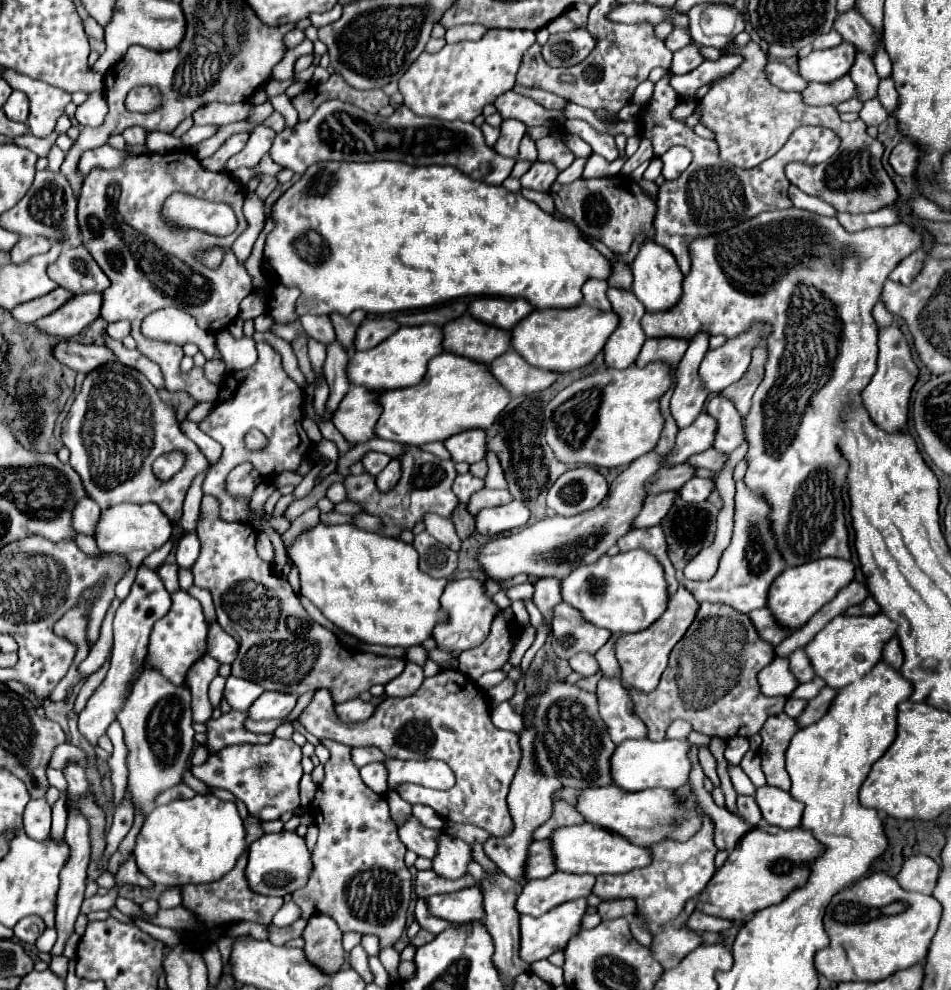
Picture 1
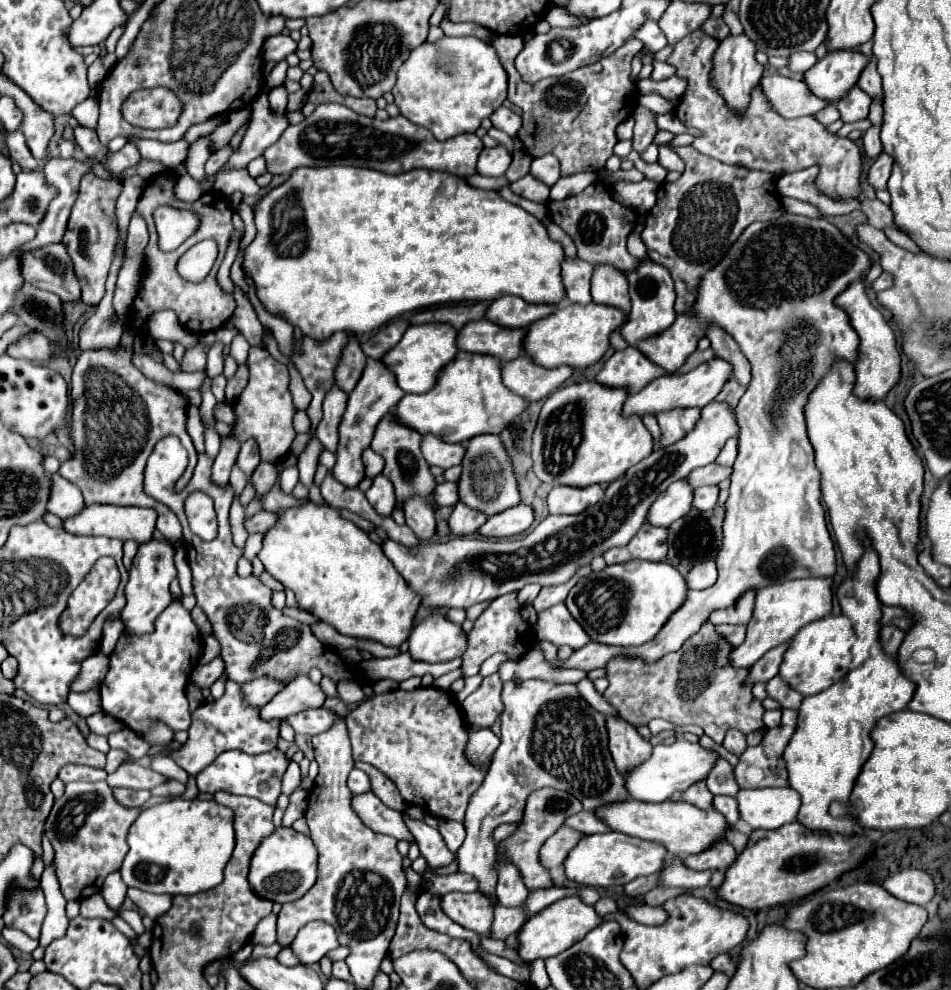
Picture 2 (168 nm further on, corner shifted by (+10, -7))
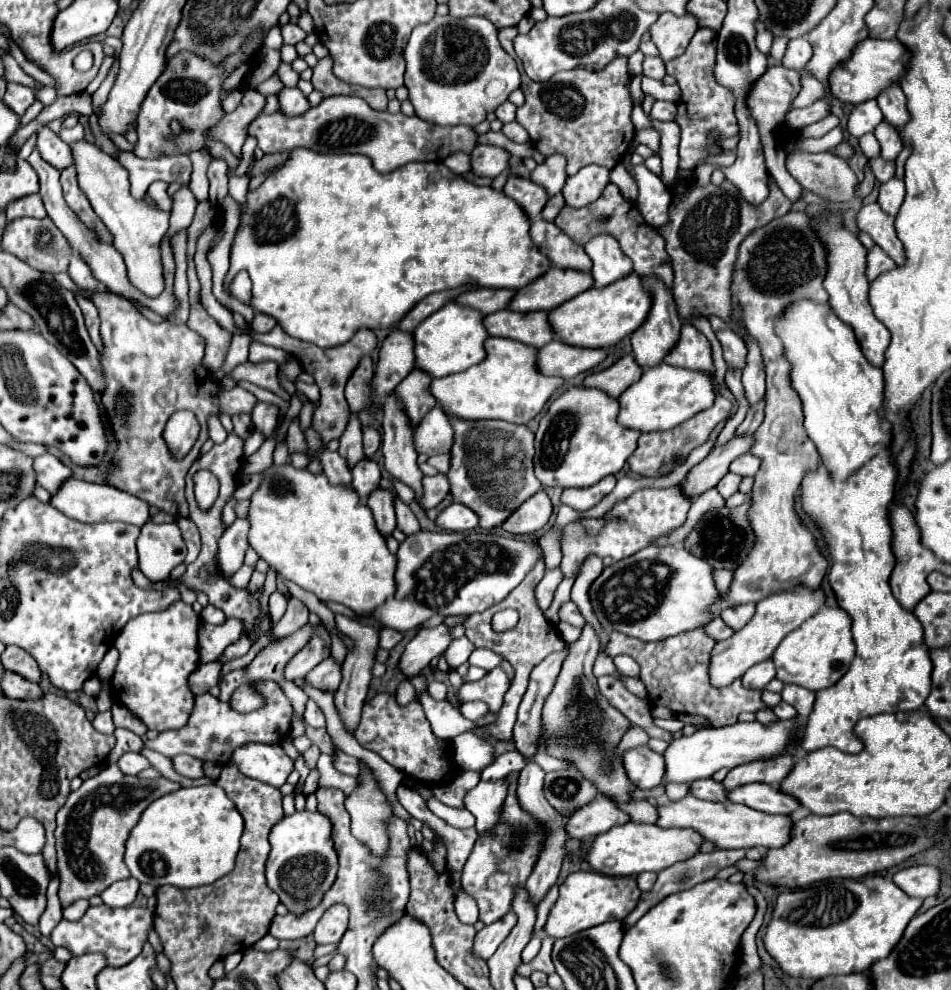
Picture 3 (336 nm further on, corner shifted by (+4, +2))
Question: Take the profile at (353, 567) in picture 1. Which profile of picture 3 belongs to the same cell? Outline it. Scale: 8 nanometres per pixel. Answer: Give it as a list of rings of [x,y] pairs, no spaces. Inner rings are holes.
[[[289,461],[271,465],[261,475],[261,483],[249,499],[249,545],[269,567],[301,589],[315,593],[321,601],[337,601],[363,615],[375,611],[395,595],[397,557],[389,553],[383,537],[379,537],[371,509],[351,487],[331,485],[325,473],[311,473],[307,467],[295,469]]]

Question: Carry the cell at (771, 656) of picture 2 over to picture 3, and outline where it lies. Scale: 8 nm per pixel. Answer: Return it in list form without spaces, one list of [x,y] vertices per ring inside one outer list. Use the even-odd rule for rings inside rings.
[[[769,659],[769,661],[763,661],[759,665],[753,665],[743,675],[741,683],[747,689],[759,689],[759,691],[763,691],[771,679],[775,679],[775,667],[773,667],[773,661]]]

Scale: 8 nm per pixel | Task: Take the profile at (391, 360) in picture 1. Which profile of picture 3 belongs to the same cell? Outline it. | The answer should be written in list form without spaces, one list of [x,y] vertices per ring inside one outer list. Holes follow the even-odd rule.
[[[447,303],[443,309],[427,317],[419,329],[413,331],[415,337],[415,367],[423,369],[431,377],[445,377],[469,369],[471,365],[481,363],[485,353],[485,339],[489,337],[483,325],[483,313],[459,303]]]

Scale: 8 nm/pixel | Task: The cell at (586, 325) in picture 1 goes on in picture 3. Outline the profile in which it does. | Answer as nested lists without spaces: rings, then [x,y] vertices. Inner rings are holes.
[[[631,271],[621,281],[613,281],[611,285],[597,289],[591,287],[579,297],[573,297],[571,301],[565,301],[559,305],[559,309],[553,309],[549,313],[549,321],[557,333],[557,337],[569,345],[577,347],[611,347],[619,343],[623,337],[631,335],[635,329],[643,325],[651,309],[651,293],[643,287],[641,277]]]

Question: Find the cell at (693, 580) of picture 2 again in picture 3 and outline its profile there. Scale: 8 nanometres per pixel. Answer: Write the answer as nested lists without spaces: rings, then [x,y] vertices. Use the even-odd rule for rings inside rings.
[[[717,569],[717,571],[715,571],[715,583],[717,583],[719,589],[723,589],[723,591],[729,591],[729,587],[731,587],[731,583],[733,583],[731,577],[733,577],[733,573],[731,573],[729,569],[725,569],[725,571],[723,571],[723,569],[721,569],[721,571]]]

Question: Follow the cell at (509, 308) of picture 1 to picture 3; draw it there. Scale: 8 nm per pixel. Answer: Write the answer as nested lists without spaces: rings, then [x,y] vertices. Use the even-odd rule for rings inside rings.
[[[549,267],[541,277],[519,289],[509,305],[513,311],[551,311],[573,299],[581,291],[593,287],[593,277],[587,271]]]

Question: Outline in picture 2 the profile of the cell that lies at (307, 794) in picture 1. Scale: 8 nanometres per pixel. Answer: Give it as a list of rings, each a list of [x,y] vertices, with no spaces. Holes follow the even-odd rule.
[[[291,762],[285,776],[283,776],[283,794],[285,796],[291,796],[301,784],[301,770],[299,770],[299,764],[297,762]]]

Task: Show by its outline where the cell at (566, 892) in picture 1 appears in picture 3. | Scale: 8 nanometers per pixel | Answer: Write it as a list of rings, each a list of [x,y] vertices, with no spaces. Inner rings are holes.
[[[511,911],[507,913],[507,917],[503,917],[501,921],[497,923],[491,923],[491,925],[485,925],[477,937],[475,937],[475,945],[473,945],[473,955],[479,957],[479,959],[489,959],[497,947],[507,939],[507,935],[511,933],[513,925],[517,923],[517,915]]]

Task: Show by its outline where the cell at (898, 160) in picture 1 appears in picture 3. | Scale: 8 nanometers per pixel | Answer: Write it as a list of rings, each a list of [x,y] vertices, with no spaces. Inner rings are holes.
[[[873,157],[873,159],[869,161],[869,167],[871,167],[875,179],[881,181],[881,183],[889,181],[889,179],[895,175],[895,165],[893,165],[891,161],[885,161],[883,157]]]

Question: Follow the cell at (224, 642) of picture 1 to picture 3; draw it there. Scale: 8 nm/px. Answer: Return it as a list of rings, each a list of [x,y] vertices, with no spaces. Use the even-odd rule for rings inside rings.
[[[219,661],[199,665],[195,669],[195,673],[191,673],[191,677],[189,677],[189,689],[191,689],[191,693],[193,695],[203,695],[211,687],[215,687],[219,683],[219,671],[221,671],[221,663]]]

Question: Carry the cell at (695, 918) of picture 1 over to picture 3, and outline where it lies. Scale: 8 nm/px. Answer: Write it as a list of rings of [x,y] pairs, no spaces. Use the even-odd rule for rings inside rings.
[[[595,871],[571,873],[565,879],[565,883],[559,887],[559,899],[549,913],[543,933],[559,939],[607,921],[615,921],[615,919],[621,921],[635,909],[637,901],[639,901],[639,887],[635,877],[609,877]]]

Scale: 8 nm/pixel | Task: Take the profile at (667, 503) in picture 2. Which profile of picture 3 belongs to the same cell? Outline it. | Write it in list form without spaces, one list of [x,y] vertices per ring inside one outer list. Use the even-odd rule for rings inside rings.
[[[737,435],[727,445],[711,451],[699,465],[695,465],[689,471],[683,483],[683,491],[689,497],[697,497],[705,493],[705,489],[715,487],[729,473],[731,461],[749,453],[753,443],[755,443],[755,435]]]

